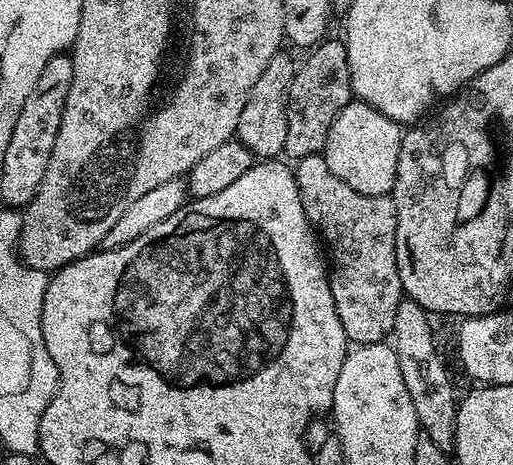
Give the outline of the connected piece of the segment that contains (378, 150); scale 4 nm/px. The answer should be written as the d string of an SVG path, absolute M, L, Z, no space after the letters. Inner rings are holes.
M353 98L334 118L334 126L330 126L330 134L326 138L323 158L326 166L351 186L358 194L371 196L387 196L394 186L394 178L398 174L398 150L402 135L401 125L395 120L386 118L374 106L363 100Z

